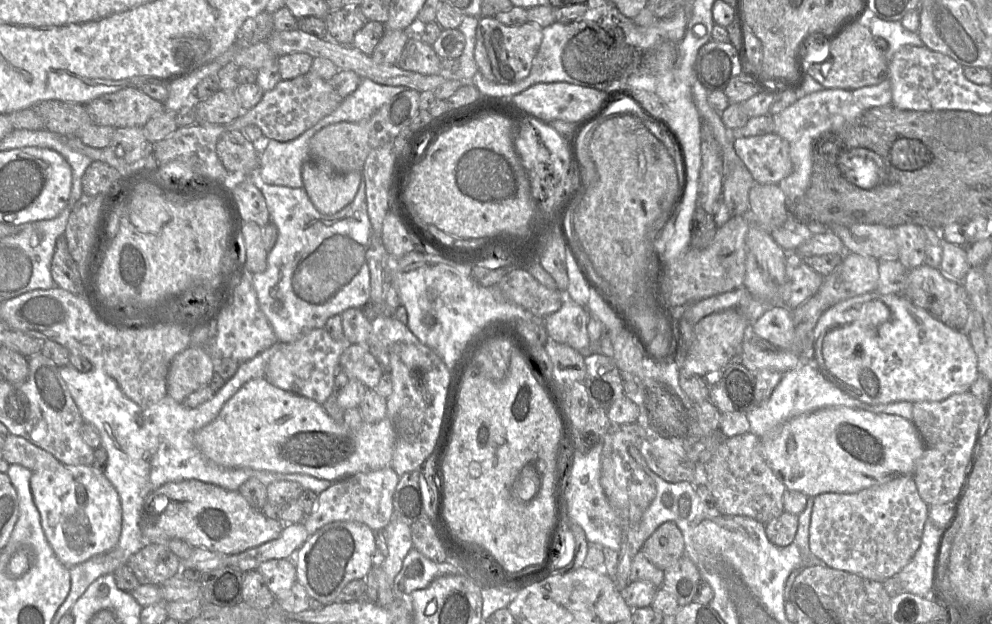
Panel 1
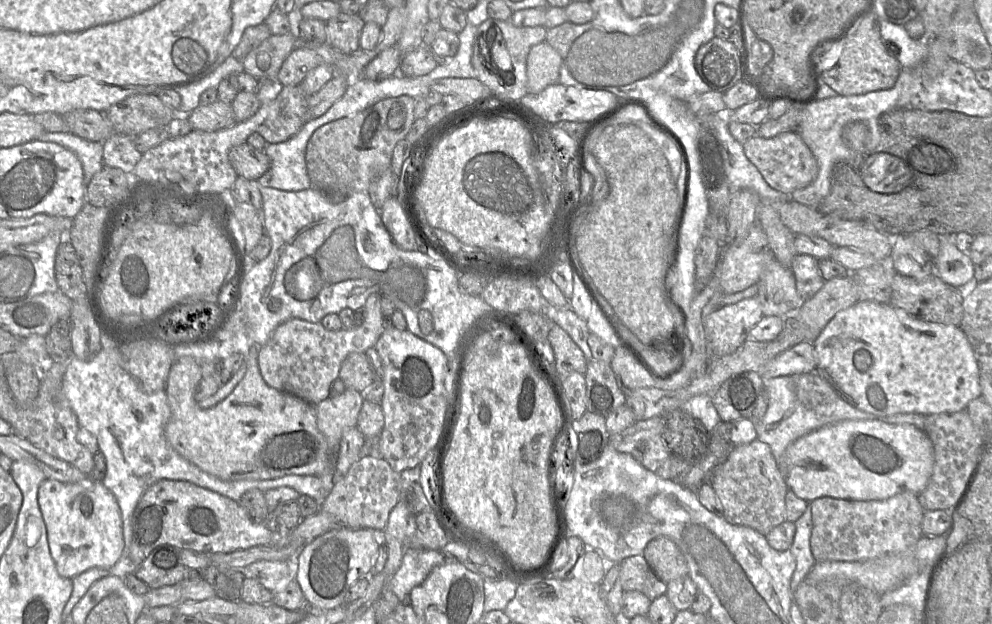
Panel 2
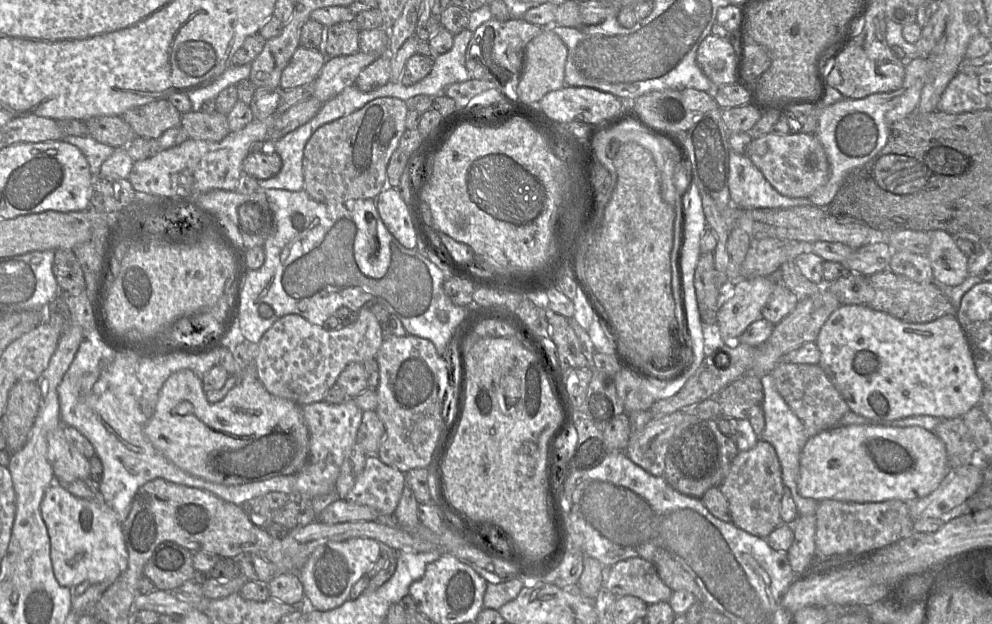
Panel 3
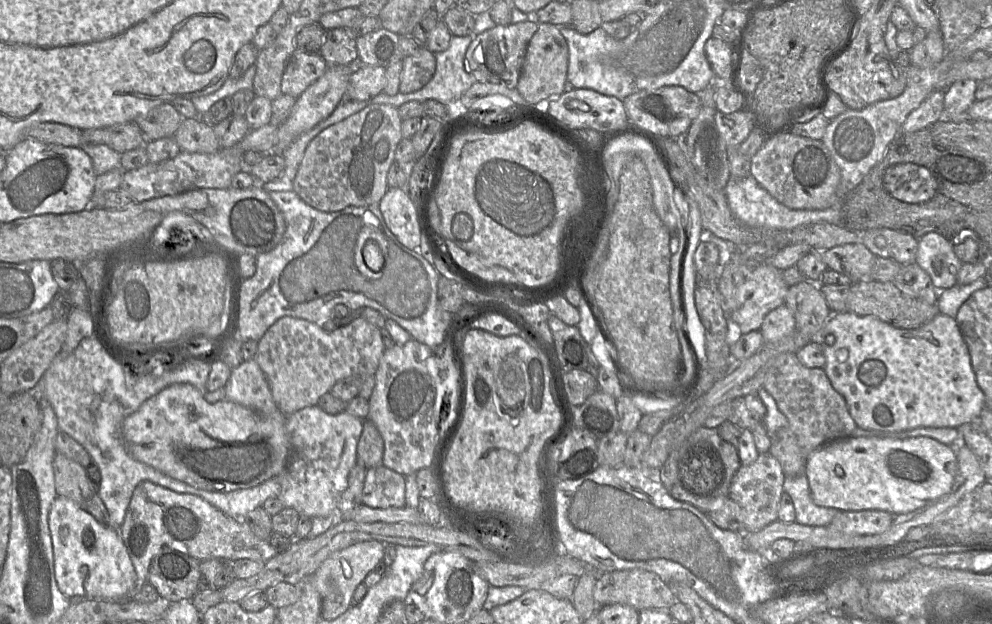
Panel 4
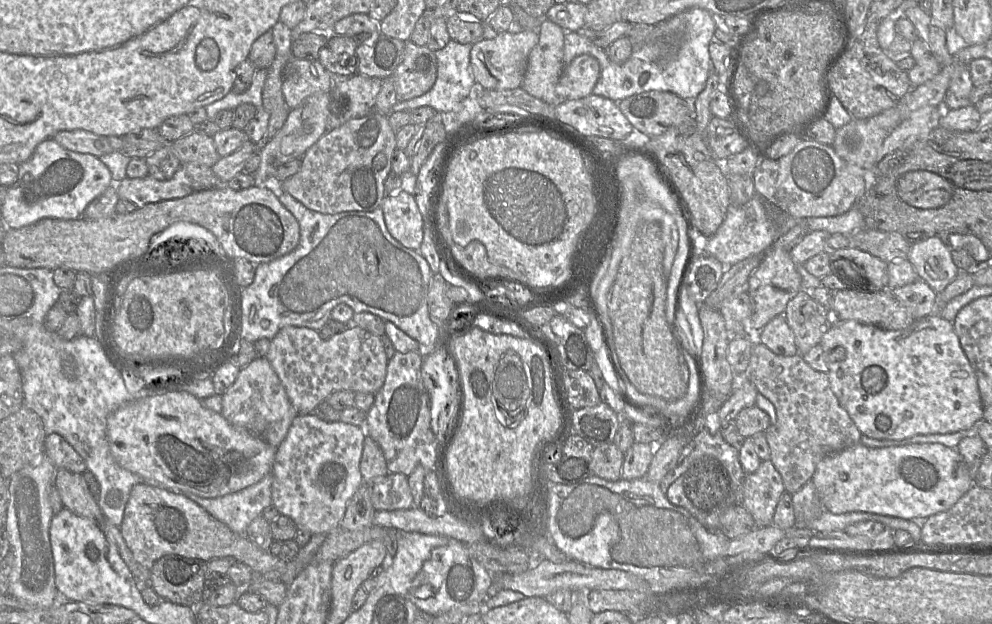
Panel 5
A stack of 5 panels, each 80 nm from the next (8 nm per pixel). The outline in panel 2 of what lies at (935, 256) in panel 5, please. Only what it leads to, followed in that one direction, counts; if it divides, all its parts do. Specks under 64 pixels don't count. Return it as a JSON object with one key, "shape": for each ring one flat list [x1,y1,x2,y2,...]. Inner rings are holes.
{"shape":[[938,235,940,251,934,261,934,273,945,283,959,289,974,279,974,264,970,256,955,245,955,235]]}

